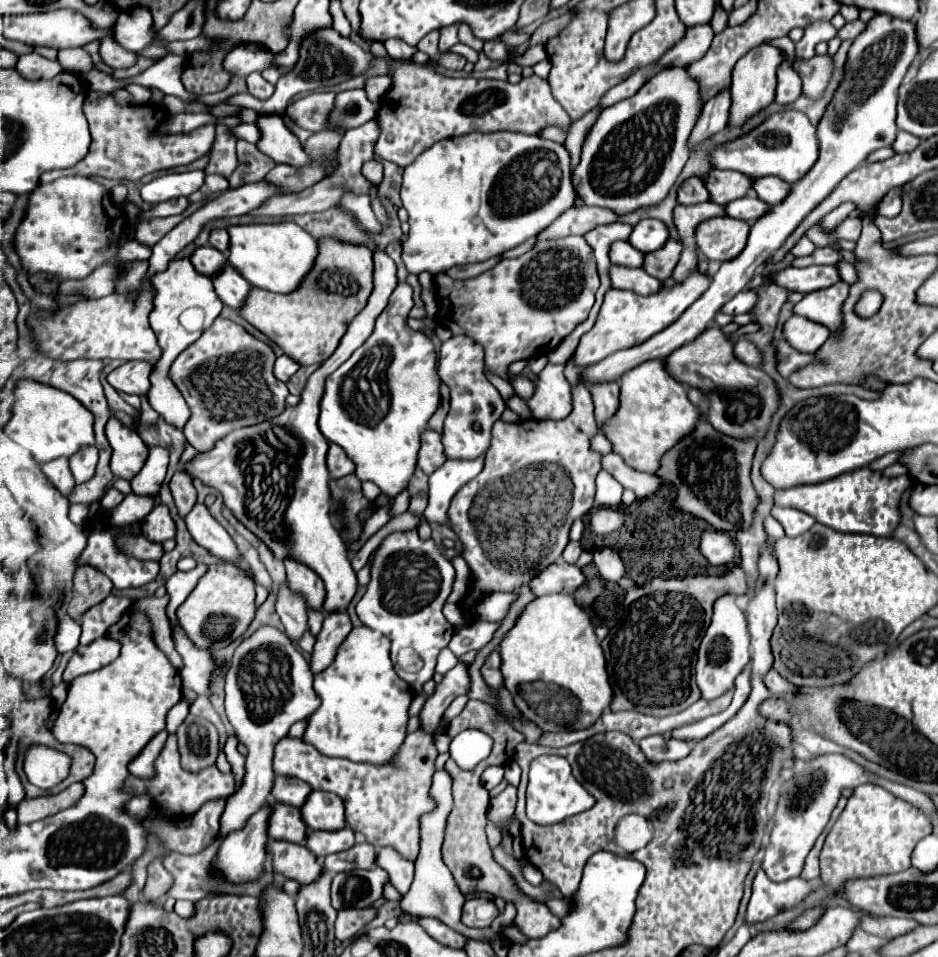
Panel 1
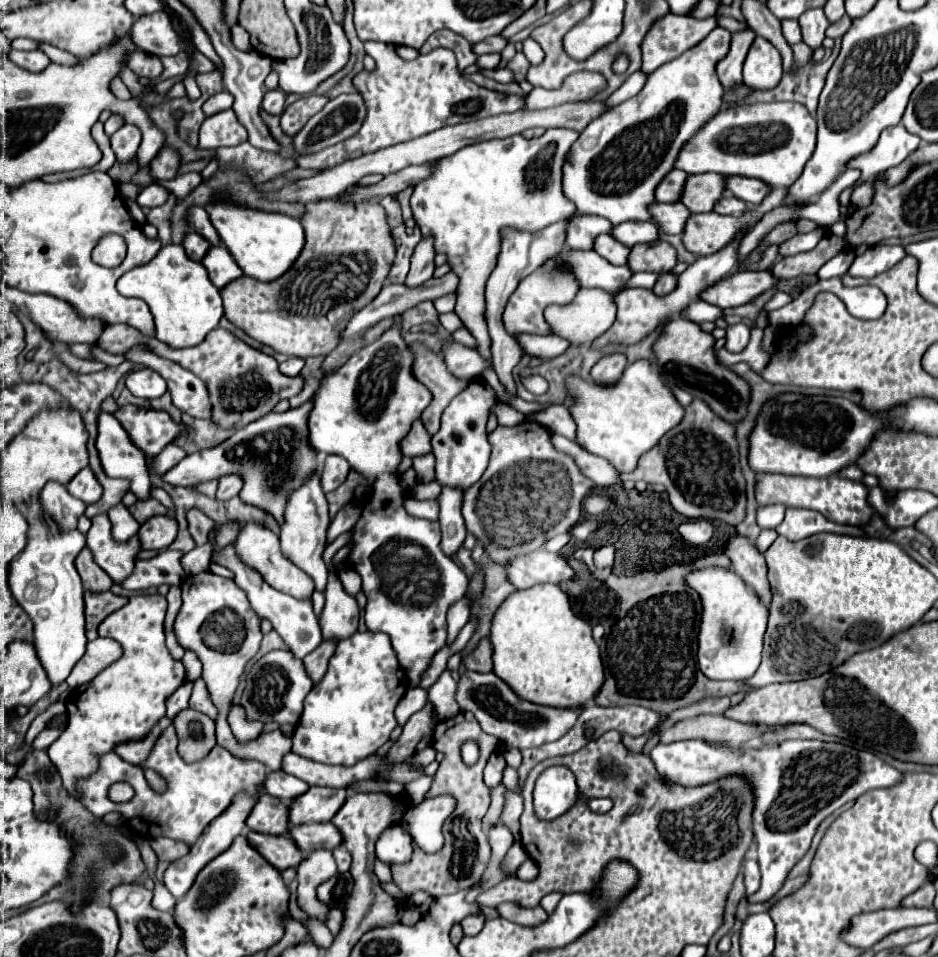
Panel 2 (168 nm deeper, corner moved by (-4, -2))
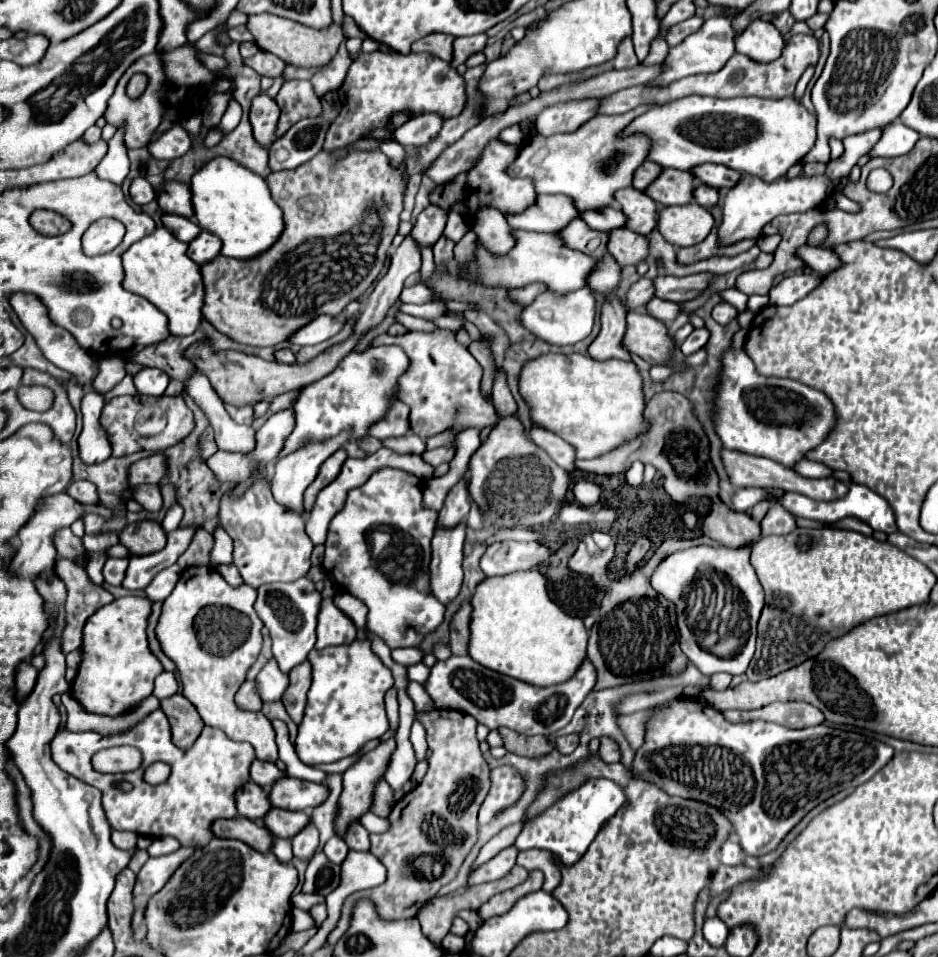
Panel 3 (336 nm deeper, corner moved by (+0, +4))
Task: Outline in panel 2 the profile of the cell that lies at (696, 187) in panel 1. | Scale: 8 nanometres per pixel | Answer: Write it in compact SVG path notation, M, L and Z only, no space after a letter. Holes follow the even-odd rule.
M672 170L660 182L660 188L656 188L656 200L658 202L680 202L686 178L688 178L688 174L684 170Z

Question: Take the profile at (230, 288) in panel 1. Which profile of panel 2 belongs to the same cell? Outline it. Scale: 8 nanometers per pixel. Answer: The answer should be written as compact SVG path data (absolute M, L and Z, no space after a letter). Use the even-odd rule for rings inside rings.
M212 246L208 250L208 256L204 258L202 264L206 266L212 284L216 288L220 288L220 290L224 286L228 286L232 280L236 280L236 278L242 276L240 266L232 260L232 254L224 246Z

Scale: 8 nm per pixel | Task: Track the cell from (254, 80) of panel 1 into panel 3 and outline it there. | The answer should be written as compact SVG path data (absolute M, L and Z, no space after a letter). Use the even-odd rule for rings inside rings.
M258 94L254 98L252 108L250 108L250 124L254 128L256 142L260 142L262 146L274 144L278 116L280 116L280 108L274 98L270 98L266 94Z

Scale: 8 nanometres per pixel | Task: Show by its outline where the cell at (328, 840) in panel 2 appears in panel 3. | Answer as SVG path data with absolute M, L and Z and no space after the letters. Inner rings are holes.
M270 808L270 812L264 816L264 826L276 838L294 838L308 822L310 816L306 812L292 812L280 808Z

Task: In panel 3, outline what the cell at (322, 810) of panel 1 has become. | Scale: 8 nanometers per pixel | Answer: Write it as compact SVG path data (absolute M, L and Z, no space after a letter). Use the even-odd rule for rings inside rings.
M282 776L272 784L268 796L272 806L278 806L278 808L310 810L324 802L324 798L328 796L328 788L324 784Z

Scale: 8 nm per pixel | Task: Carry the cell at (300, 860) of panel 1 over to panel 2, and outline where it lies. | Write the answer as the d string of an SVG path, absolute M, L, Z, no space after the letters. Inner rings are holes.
M248 832L248 842L280 872L286 868L298 868L300 862L306 858L298 850L294 840L286 836L264 836L258 832Z

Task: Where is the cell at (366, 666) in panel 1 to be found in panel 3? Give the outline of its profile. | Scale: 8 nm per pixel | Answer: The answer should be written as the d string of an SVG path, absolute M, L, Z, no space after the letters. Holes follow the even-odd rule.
M358 640L352 646L312 650L308 662L312 664L312 684L296 738L296 752L304 764L318 766L352 756L368 740L380 738L388 730L384 694L394 686L394 678L372 652L368 640Z

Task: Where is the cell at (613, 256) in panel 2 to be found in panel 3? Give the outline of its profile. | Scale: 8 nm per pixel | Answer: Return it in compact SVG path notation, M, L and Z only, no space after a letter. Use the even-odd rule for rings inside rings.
M580 218L570 220L568 226L564 226L558 232L558 238L562 238L568 248L580 250L592 258L600 258L606 252L606 242L608 242L606 232L598 232L598 230L588 228L586 222L582 222Z

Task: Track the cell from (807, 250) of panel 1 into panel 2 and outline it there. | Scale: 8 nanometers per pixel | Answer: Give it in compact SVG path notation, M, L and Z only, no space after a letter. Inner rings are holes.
M818 228L818 230L808 232L808 234L796 234L780 246L780 254L782 256L794 256L794 254L800 254L800 252L810 252L810 250L816 248L816 244L820 242L820 238L824 234L826 234L824 228Z

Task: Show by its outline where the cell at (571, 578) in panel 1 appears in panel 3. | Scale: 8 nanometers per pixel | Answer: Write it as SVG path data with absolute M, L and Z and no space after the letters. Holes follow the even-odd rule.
M496 542L482 554L480 568L486 576L512 574L516 570L538 568L548 556L548 548L538 542Z

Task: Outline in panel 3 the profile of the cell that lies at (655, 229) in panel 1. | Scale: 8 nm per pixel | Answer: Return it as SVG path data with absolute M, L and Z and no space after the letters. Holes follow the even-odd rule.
M604 206L600 210L582 210L580 218L592 230L600 230L600 232L608 232L614 226L624 226L624 216L620 214L618 208L612 208L612 206Z

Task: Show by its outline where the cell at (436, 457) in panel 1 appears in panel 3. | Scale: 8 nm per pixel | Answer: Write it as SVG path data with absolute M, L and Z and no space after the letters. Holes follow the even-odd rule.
M392 400L388 406L388 414L384 414L382 420L378 420L376 424L368 428L368 434L378 440L404 436L408 432L410 432L408 430L408 406L404 406L400 400Z

